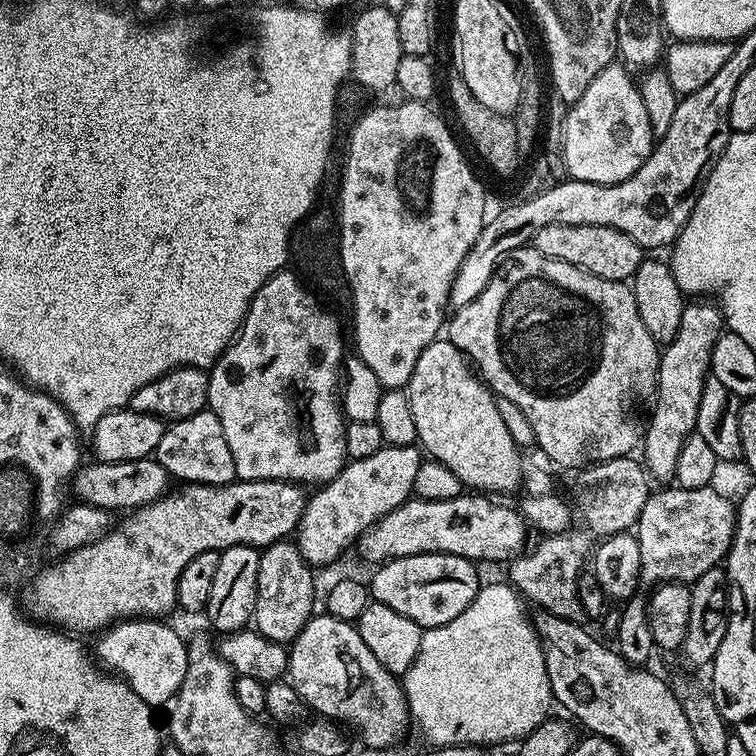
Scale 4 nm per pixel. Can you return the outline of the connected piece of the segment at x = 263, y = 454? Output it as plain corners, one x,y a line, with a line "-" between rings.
281,270
273,274
254,294
235,340
229,344
220,359
208,372
208,408
222,422
222,434
226,434
226,446
234,458
236,480
286,480
297,486
323,486
335,478
344,469
346,463
346,438
344,437
345,419
340,411
340,393
338,385
342,379
342,361
345,359
344,336
340,333
340,324
307,292
301,277
292,270

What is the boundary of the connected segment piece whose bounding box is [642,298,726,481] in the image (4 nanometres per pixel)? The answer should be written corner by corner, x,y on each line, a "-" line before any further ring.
704,298
685,303
678,334
670,343
663,345
660,354
660,369
656,375
656,405
648,428
642,432
642,463
651,479
671,481
678,466
678,453
682,442
693,435
698,422
698,402
702,402
702,386
710,375
710,354
714,354
714,342
718,342
721,332
725,331
724,313
715,303

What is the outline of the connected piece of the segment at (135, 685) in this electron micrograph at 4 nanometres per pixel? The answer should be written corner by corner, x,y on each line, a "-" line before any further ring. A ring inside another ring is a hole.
160,618
126,620
112,625
99,637
101,640
96,644
95,659
100,659
109,673
126,681
134,694
138,694
138,698
153,706
164,703
167,705
179,693
188,665
185,637
180,637
170,625
164,623
168,622

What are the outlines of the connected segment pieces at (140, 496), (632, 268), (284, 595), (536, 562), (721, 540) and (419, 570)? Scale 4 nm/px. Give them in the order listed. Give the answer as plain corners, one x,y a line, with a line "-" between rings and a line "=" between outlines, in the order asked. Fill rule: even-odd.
155,458
113,464
91,463
85,463
77,471
70,481
70,488
71,491
72,488
76,491
77,501
91,504
94,508
107,508
113,513
120,514
125,510
135,510
144,508
147,504
153,504
169,491
168,471
-
123,508
128,509
123,510
=
542,226
532,235
530,244
546,258
558,258
563,264
573,264
603,280
631,281
646,258
645,249
630,234
610,226
=
291,539
277,540
276,543
268,545
260,552
258,562
258,590
256,591
256,615
254,617
254,628
261,635
274,643
291,645
298,638
302,626
312,619
314,609
312,603
316,600
316,584
312,581
313,565
301,558
300,551
=
569,530
556,536
540,538
536,545
533,543
507,565
509,568
506,580
525,601
537,604
537,609
554,614
558,618
566,618
575,624
584,624
586,617
582,602
578,598
578,582
594,540
586,533
576,531
=
670,487
649,493
634,529
639,542
640,585
646,590
665,583
691,584
707,570
719,567
736,532
736,508
731,499
705,488
=
414,554
406,558
386,560
375,569
370,583
370,596
375,603
398,610
422,630
434,630
450,618
458,618
462,610
476,600
482,579
476,573
477,565
454,554

